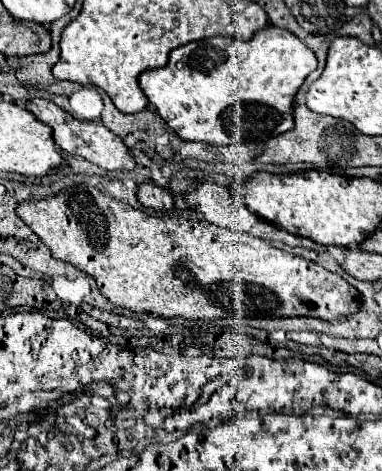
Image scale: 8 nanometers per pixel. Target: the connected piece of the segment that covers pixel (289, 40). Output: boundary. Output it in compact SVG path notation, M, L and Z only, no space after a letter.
M268 25L248 41L208 37L186 43L170 53L164 67L144 71L140 89L178 137L232 145L238 141L266 141L292 129L294 95L314 69L314 51L290 31Z

